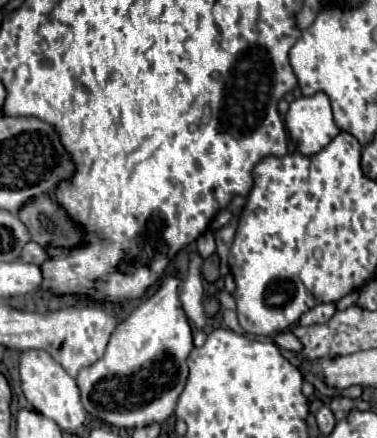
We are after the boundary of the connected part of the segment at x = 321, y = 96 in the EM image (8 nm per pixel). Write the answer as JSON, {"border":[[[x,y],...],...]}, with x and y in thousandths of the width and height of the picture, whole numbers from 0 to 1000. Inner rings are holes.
{"border":[[[854,208],[828,221],[796,221],[775,231],[753,276],[801,354],[844,349],[902,299],[881,267],[875,226]]]}

